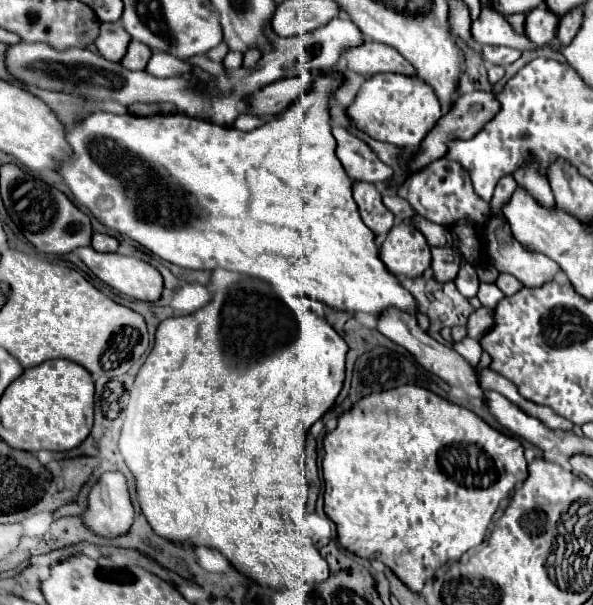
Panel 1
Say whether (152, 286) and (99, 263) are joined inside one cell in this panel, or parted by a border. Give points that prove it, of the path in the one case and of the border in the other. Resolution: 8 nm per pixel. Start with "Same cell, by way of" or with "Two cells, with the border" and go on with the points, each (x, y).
Same cell, by way of (129, 272)

